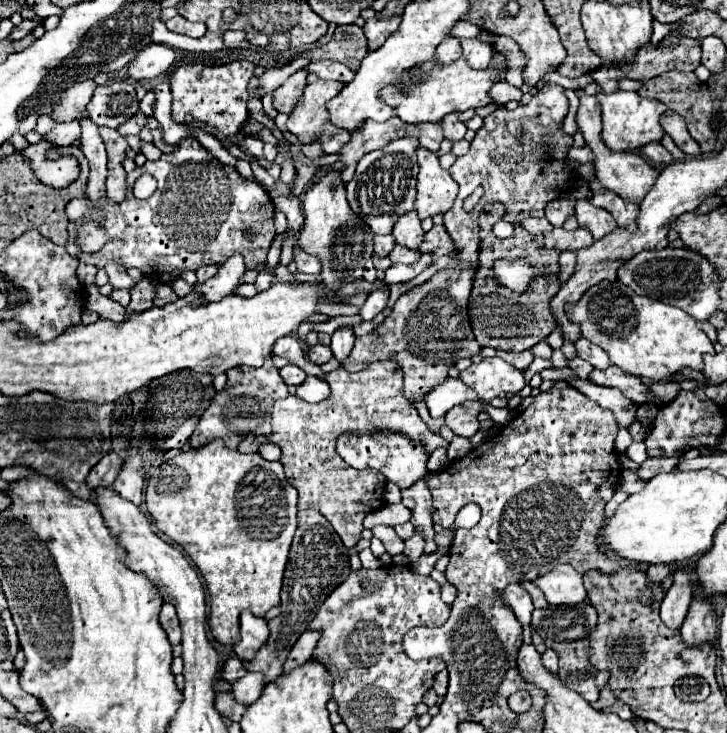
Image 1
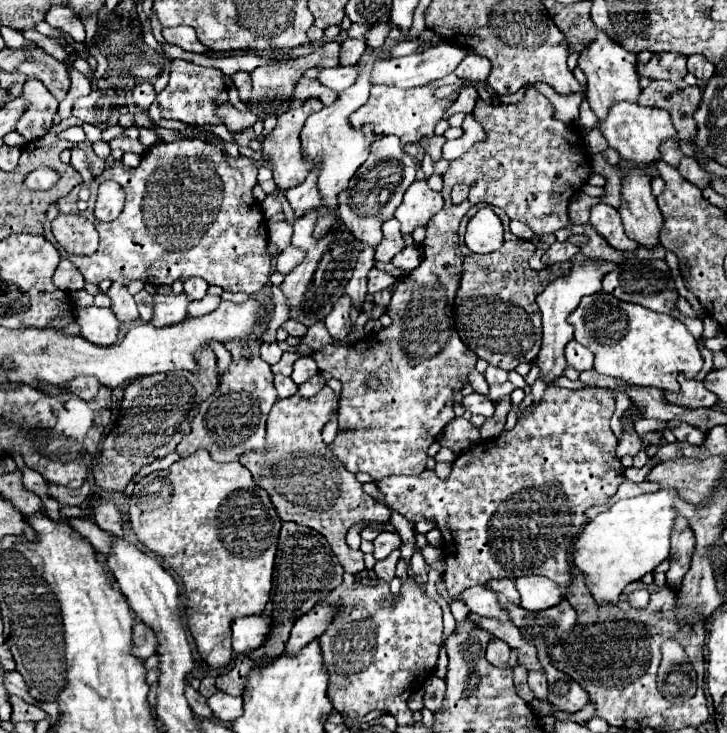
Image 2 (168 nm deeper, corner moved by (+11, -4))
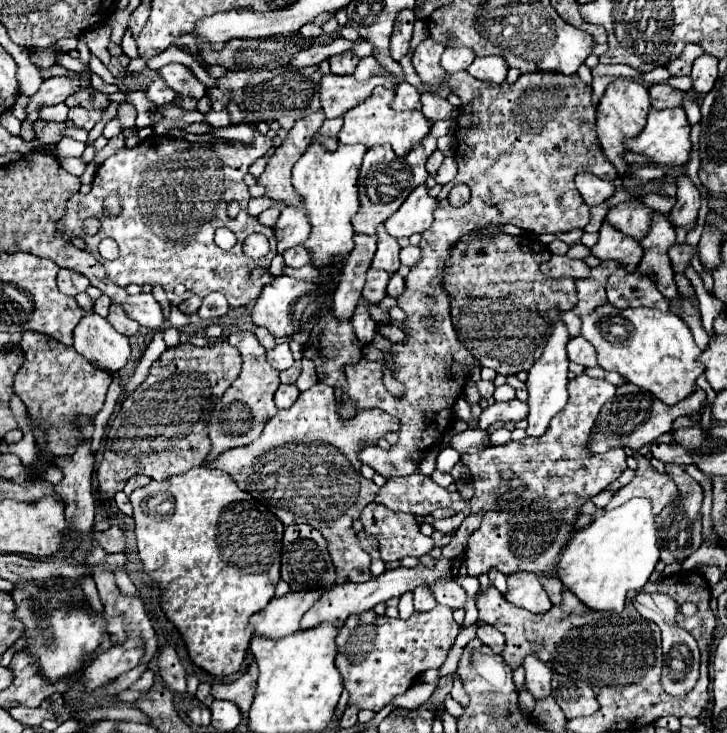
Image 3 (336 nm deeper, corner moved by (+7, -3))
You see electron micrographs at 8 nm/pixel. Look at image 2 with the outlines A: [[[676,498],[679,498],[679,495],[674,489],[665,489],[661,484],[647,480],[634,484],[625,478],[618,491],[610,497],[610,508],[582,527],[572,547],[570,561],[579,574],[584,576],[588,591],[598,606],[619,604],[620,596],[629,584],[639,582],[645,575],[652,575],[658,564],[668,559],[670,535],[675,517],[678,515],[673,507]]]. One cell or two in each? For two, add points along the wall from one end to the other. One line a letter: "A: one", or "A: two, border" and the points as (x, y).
A: two, border (663, 488), (648, 493), (641, 493), (634, 497), (619, 499), (610, 505)

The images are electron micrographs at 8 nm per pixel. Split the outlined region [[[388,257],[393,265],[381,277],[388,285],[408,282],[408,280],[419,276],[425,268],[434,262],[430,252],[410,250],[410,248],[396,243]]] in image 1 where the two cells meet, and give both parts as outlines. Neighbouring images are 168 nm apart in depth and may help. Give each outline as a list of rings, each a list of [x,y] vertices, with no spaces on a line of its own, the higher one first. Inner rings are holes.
[[[395,243],[388,257],[393,263],[412,264],[418,260],[419,255],[420,251],[410,250],[410,248]]]
[[[420,250],[417,261],[412,264],[393,263],[393,265],[383,273],[381,279],[388,285],[397,284],[398,282],[408,282],[419,276],[425,268],[434,262],[433,255],[430,252]]]

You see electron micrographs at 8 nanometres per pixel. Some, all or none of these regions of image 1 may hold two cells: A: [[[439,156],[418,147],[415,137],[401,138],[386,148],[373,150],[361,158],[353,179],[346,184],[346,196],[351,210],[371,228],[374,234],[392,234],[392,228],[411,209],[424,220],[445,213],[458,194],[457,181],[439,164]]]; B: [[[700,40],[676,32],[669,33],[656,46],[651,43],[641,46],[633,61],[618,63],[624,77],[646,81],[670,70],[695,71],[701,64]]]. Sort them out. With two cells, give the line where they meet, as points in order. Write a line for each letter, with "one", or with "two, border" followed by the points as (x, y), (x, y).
A: two, border (418, 147), (415, 150), (418, 169), (414, 208)
B: one

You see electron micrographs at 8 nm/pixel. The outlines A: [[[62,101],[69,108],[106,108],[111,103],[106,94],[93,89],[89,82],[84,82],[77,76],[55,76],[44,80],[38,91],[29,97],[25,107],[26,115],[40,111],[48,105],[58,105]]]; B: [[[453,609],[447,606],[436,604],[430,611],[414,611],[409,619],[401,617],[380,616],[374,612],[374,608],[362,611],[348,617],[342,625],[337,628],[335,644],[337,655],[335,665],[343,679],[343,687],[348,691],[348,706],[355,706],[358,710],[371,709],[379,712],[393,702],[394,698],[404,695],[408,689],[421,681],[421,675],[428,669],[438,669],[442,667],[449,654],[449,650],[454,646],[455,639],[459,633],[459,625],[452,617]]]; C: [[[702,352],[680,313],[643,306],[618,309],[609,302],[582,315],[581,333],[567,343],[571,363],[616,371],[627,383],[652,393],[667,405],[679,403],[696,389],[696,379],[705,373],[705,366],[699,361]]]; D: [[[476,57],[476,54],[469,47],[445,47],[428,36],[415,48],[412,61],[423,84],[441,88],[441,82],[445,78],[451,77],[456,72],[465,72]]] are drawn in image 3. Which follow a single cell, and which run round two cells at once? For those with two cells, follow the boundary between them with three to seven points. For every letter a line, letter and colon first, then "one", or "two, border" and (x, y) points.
A: two, border (91, 87), (77, 89), (65, 101)
B: one
C: two, border (579, 334), (593, 347), (596, 353), (597, 365)
D: two, border (445, 47), (441, 53), (439, 65), (448, 76)

